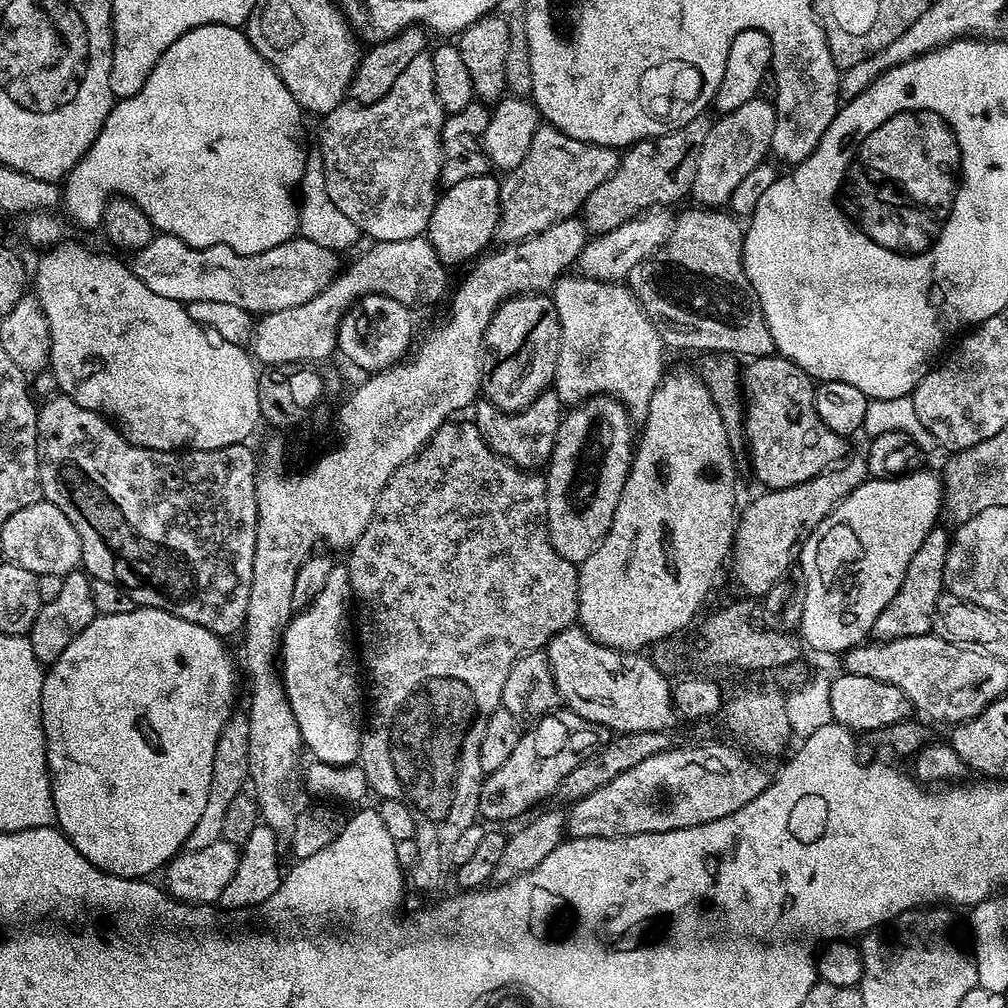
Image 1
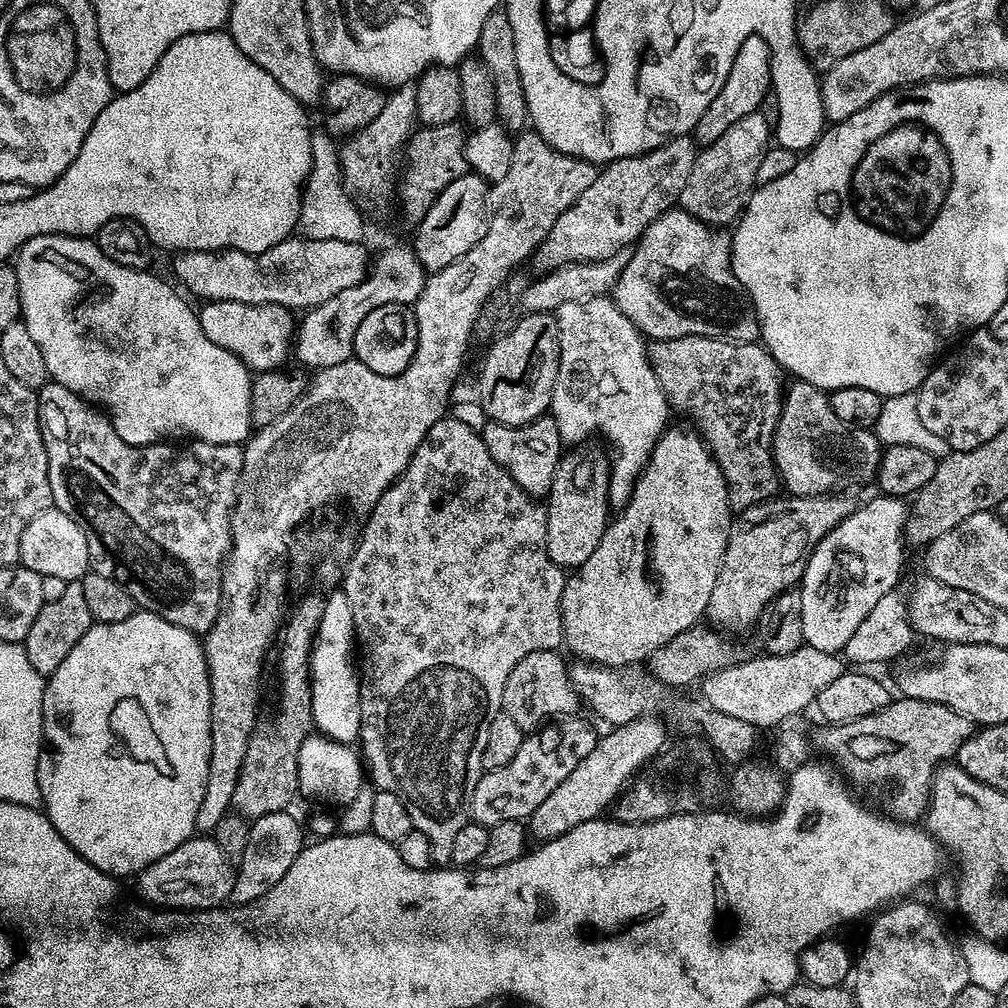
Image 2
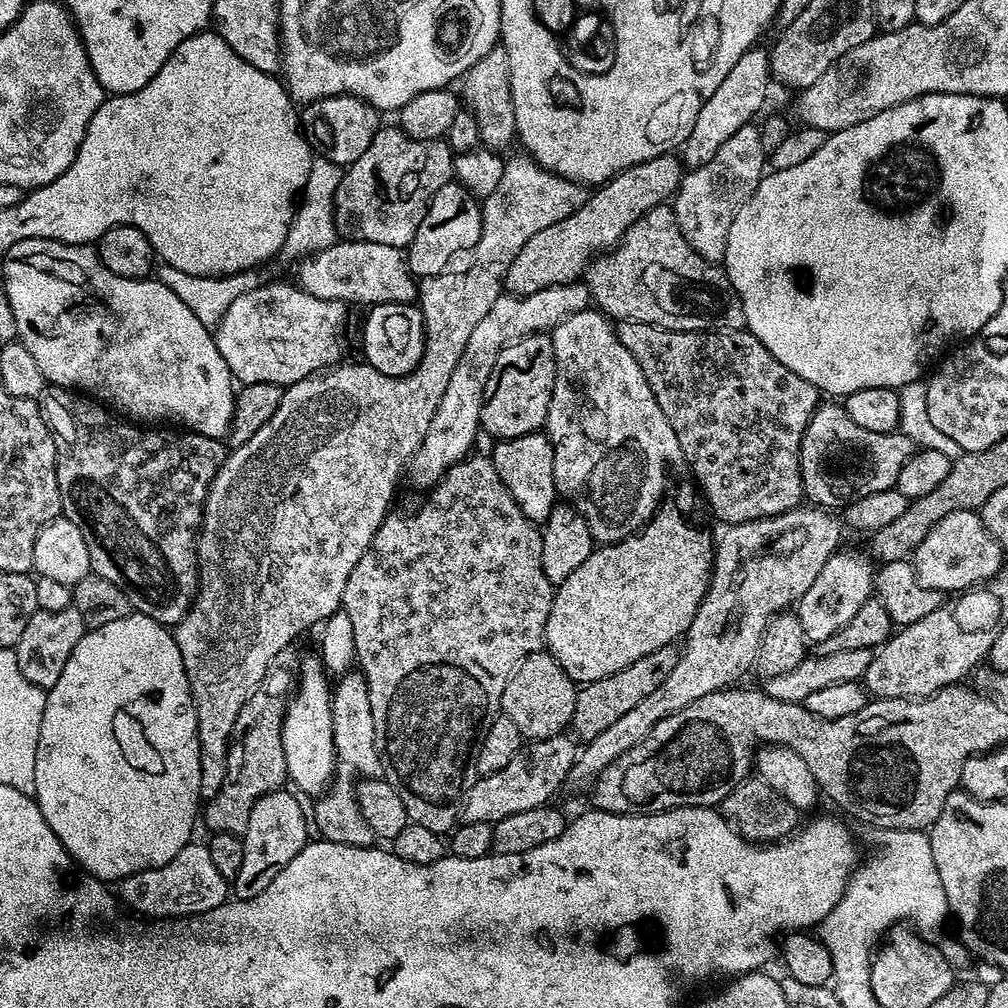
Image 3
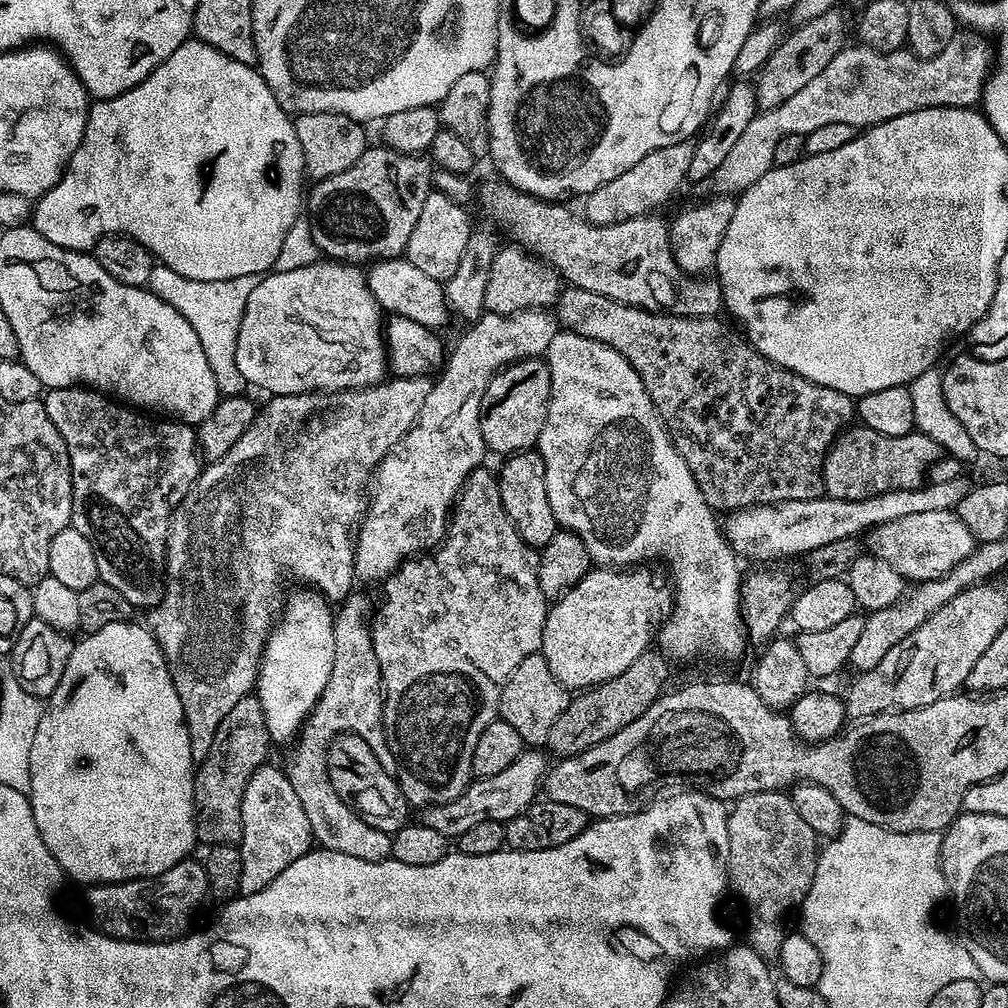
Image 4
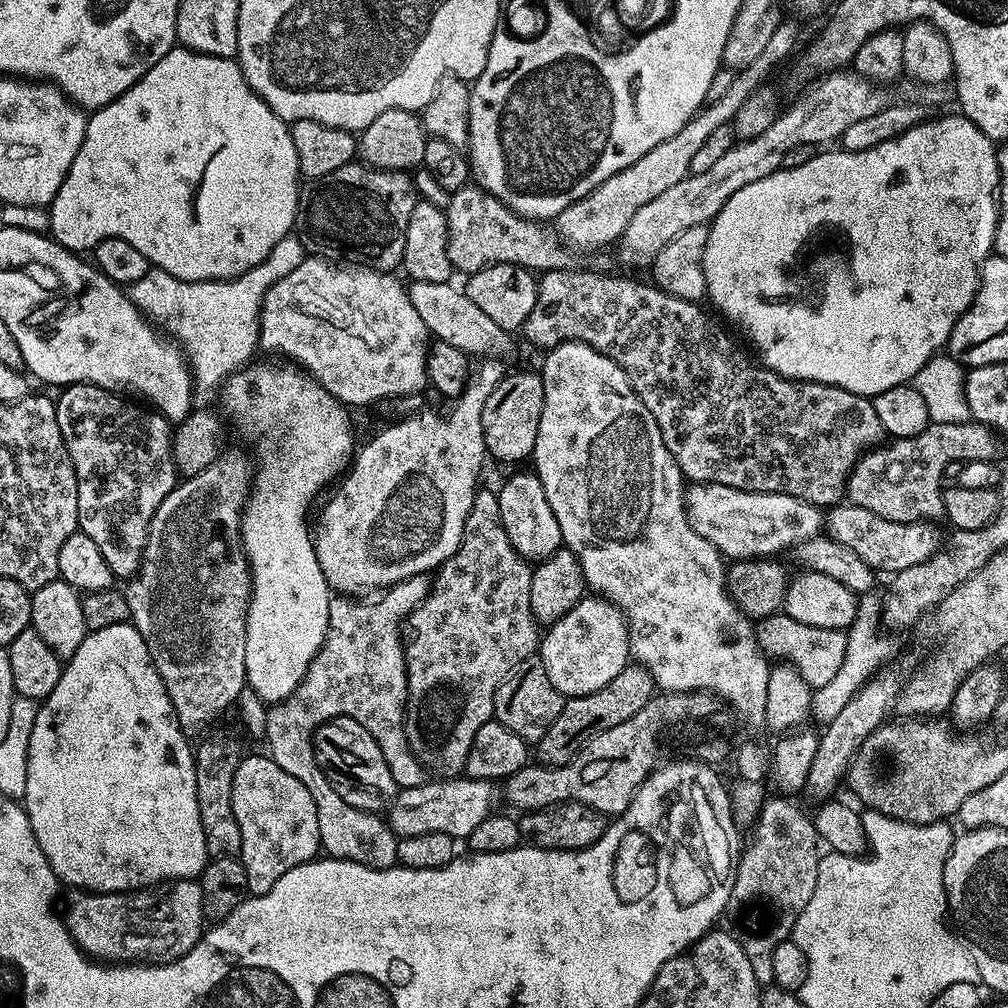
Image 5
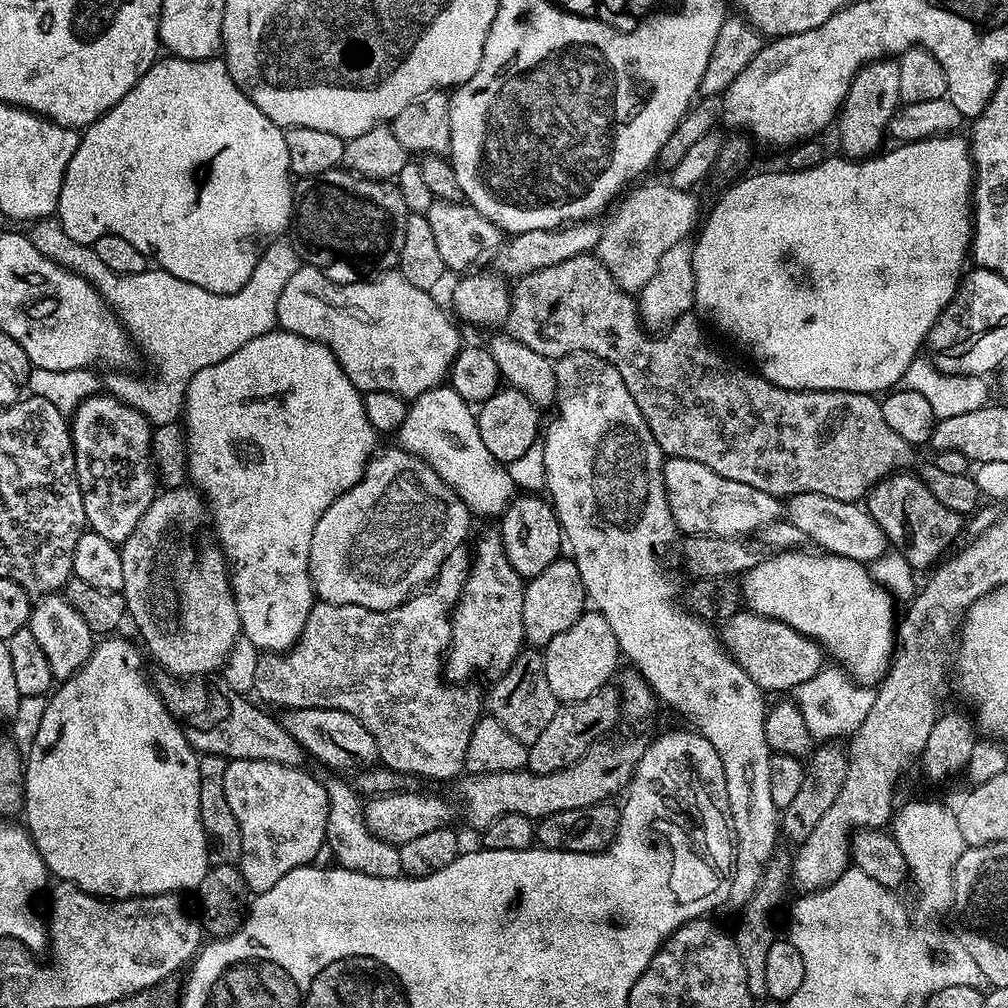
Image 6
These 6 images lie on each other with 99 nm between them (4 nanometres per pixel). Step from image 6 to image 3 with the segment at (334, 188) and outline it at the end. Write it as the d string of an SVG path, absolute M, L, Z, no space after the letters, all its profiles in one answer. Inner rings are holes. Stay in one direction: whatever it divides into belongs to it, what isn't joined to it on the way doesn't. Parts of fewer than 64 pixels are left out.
M381 126L374 134L374 142L370 142L370 147L362 153L362 158L343 169L338 190L332 199L337 233L345 240L378 242L382 246L407 249L414 234L418 234L418 226L422 226L422 218L426 218L426 210L434 194L438 194L438 190L453 179L453 155L447 139L415 140L405 134L399 126Z

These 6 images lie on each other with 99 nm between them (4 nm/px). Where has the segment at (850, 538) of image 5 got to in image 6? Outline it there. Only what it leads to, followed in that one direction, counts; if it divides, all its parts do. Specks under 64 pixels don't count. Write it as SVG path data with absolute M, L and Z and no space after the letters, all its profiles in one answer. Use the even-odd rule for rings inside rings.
M803 492L787 497L786 518L798 530L802 530L805 541L813 540L817 549L833 556L845 556L868 566L889 551L888 536L874 522L874 518L859 503L842 502L838 498L826 498L826 494Z

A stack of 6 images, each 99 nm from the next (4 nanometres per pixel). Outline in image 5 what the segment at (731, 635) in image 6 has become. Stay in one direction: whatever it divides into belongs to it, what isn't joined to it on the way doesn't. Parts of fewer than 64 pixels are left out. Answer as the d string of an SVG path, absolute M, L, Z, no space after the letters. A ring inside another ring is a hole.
M787 614L767 616L755 625L756 645L768 658L776 662L787 662L802 674L813 690L825 686L832 681L841 667L845 657L847 631L839 628L823 628L822 626L806 626L806 622L798 622Z

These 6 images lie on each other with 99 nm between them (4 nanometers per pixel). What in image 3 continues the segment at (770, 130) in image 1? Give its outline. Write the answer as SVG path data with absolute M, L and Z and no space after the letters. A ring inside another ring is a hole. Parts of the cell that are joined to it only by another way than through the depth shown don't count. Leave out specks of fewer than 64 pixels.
M755 123L742 126L728 141L718 149L718 154L706 162L706 166L698 166L685 171L680 177L680 187L671 201L672 213L678 218L678 226L682 230L682 238L690 242L690 246L702 258L712 264L720 264L726 254L726 238L730 234L730 226L738 214L738 210L754 194L758 182L766 175L766 153L762 150L760 129Z

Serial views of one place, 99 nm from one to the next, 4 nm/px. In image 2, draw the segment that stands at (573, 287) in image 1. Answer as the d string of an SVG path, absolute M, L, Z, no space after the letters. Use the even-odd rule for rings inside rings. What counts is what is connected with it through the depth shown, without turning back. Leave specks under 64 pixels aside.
M595 296L582 302L566 302L556 309L554 315L560 335L560 361L550 415L556 420L558 434L565 445L579 446L591 441L595 432L604 435L603 443L610 449L608 502L613 509L625 508L654 446L670 424L668 399L648 361L648 344L634 322L630 322L630 318L626 318L626 314L622 314L622 310L618 310L616 303L608 296Z

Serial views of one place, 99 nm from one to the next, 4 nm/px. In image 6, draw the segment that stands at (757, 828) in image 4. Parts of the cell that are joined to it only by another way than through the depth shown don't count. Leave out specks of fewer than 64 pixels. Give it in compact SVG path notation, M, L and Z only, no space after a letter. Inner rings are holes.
M780 854L768 861L765 866L764 876L761 878L756 893L749 898L749 901L738 912L740 921L736 924L734 939L738 946L738 954L742 954L742 966L746 966L746 986L750 986L750 994L753 998L768 996L768 991L766 990L766 953L770 951L772 943L778 939L778 932L775 932L772 927L776 924L776 911L783 906L784 899L788 896L788 888L790 889L790 860L789 857L786 858Z

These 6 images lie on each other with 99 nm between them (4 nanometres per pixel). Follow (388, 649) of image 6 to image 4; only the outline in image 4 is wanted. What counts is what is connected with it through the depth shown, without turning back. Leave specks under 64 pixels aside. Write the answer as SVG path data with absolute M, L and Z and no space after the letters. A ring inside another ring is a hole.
M353 594L347 596L339 608L334 616L336 645L332 659L334 670L330 674L330 682L326 682L326 690L322 690L314 710L308 715L303 728L298 733L298 743L287 757L287 761L292 763L290 780L296 780L298 796L308 796L308 780L300 780L300 772L308 772L308 764L316 764L316 760L320 760L320 752L324 752L324 736L334 739L335 736L343 733L353 732L355 736L362 737L370 746L370 750L374 750L384 770L392 775L395 775L398 770L384 730L384 687L380 681L380 667L372 645L370 604L368 608L366 597Z

